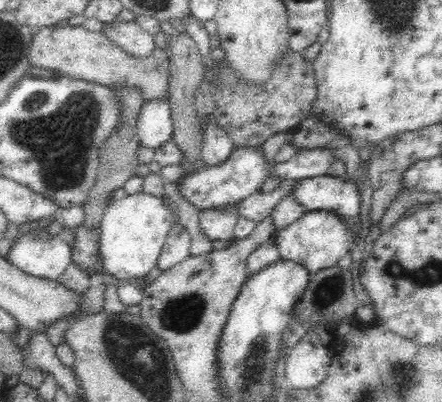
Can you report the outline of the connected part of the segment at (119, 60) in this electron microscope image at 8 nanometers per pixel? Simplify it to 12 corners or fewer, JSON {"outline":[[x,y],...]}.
{"outline":[[35,30],[30,65],[169,103],[166,49],[134,58],[102,32]]}

